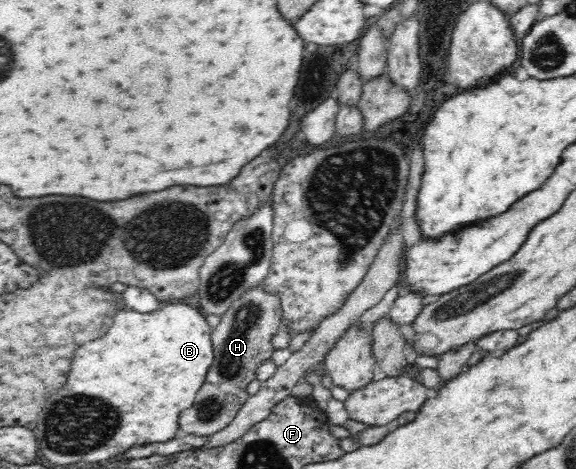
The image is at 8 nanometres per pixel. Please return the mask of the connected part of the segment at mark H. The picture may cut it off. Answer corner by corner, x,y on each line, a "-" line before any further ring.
261,285
251,288
239,299
236,299
231,307
220,317
220,323
212,329
212,344
214,349
214,360
206,373
199,391
196,393
194,407
183,410
179,414
179,425
181,435
193,433
193,435
213,435
233,421
238,414
240,407
250,396
247,394
247,385
255,379
255,369
261,365
263,359
271,357
273,346
271,346
271,337
275,336
281,329
281,306
277,294
265,292

